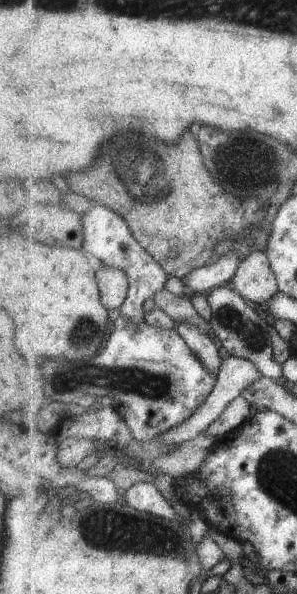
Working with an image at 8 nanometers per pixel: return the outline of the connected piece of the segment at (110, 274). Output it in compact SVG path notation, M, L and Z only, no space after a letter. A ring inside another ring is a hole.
M104 265L102 270L97 271L97 278L102 304L110 312L118 312L129 293L129 282L126 274L122 270Z

